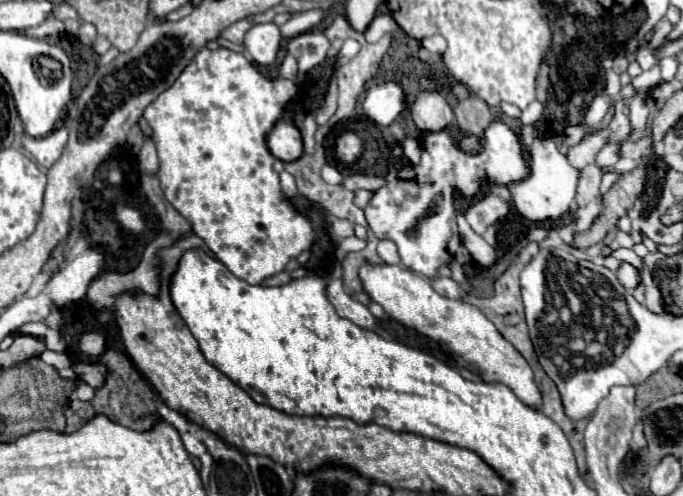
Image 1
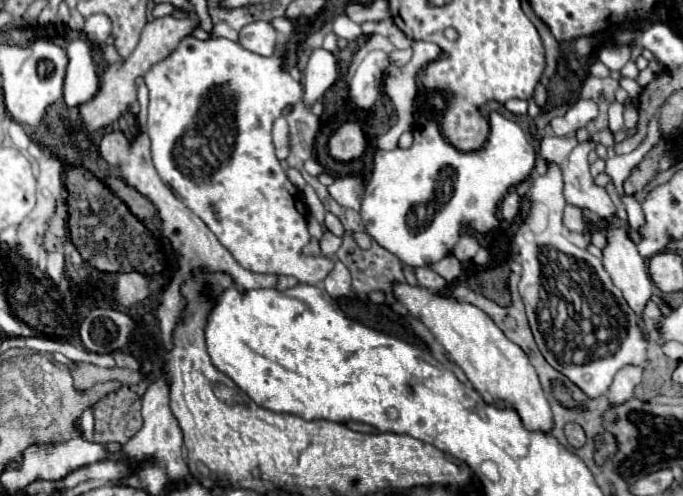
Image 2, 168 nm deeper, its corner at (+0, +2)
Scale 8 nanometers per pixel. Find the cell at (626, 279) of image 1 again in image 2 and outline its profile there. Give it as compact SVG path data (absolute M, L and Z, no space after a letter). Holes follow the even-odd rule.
M619 217L611 219L611 227L607 229L607 247L603 249L603 265L605 265L607 273L611 275L613 283L623 291L623 297L629 303L629 307L633 307L637 313L643 313L645 303L653 295L653 281L647 273L643 257L637 253L635 243L631 243L627 239L627 231L629 231L629 223L621 221Z

